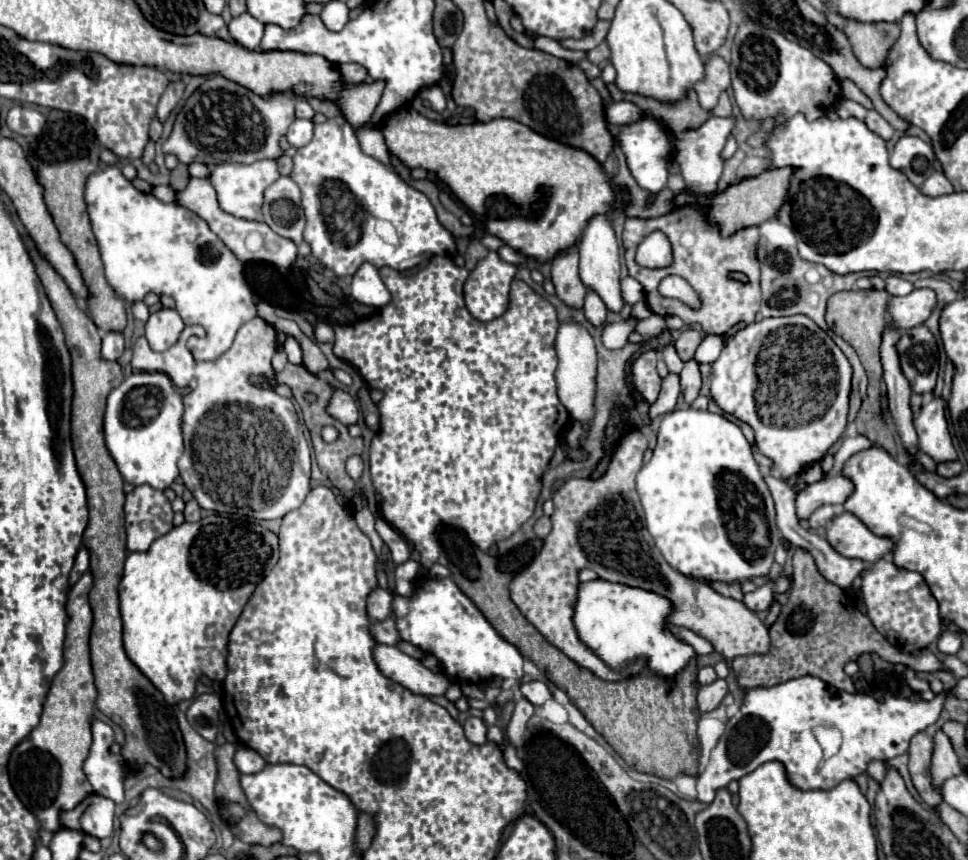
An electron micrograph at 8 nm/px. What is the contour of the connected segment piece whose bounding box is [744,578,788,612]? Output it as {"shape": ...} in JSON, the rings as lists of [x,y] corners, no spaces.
{"shape":[[[780,578],[776,584],[768,582],[764,584],[762,588],[756,588],[754,592],[748,592],[744,596],[744,604],[752,610],[752,612],[762,612],[762,610],[768,610],[772,600],[774,600],[774,594],[776,592],[784,592],[788,588],[788,580],[786,578]]]}

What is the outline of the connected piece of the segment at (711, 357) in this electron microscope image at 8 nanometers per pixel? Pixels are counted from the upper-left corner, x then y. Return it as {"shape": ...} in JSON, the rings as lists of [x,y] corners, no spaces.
{"shape":[[[706,334],[706,336],[704,336],[704,340],[700,342],[698,350],[696,350],[694,360],[696,360],[698,364],[702,364],[702,362],[712,364],[712,362],[720,356],[722,348],[724,348],[724,338],[722,338],[722,336],[712,336],[712,334]]]}

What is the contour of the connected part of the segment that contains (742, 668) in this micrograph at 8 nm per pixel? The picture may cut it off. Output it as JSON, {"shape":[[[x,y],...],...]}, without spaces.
{"shape":[[[798,548],[792,556],[794,564],[794,580],[788,602],[782,606],[776,622],[770,626],[772,650],[764,656],[740,656],[732,662],[732,670],[738,686],[748,692],[752,688],[770,688],[780,682],[800,678],[800,676],[816,676],[838,690],[854,694],[856,688],[850,676],[844,672],[844,666],[850,660],[856,660],[862,652],[876,652],[878,656],[892,656],[892,664],[906,664],[916,672],[936,672],[942,670],[944,664],[930,650],[922,650],[918,656],[910,656],[894,648],[870,622],[866,614],[862,614],[844,594],[842,588],[830,584],[818,570],[812,554],[808,550]]]}

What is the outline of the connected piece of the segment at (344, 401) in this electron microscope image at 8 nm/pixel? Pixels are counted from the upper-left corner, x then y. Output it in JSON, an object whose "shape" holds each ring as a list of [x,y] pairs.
{"shape":[[[334,390],[332,394],[332,400],[330,400],[330,406],[328,406],[328,412],[340,420],[342,424],[350,426],[350,424],[356,424],[358,422],[358,408],[356,408],[356,400],[344,392],[344,390]]]}

